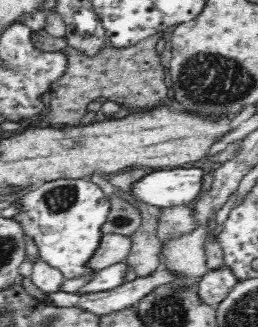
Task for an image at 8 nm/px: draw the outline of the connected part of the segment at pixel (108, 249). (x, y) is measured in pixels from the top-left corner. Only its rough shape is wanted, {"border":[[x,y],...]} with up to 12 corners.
{"border":[[102,235],[90,259],[98,271],[126,260],[131,237]]}

